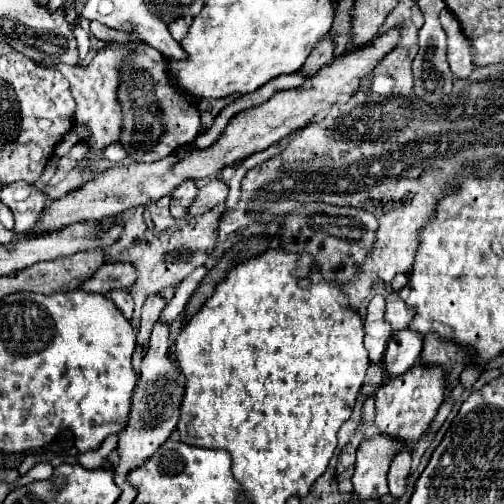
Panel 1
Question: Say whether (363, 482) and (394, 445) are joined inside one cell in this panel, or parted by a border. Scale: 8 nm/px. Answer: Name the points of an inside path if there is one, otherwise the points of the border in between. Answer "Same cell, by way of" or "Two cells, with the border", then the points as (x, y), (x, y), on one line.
Same cell, by way of (378, 461)

